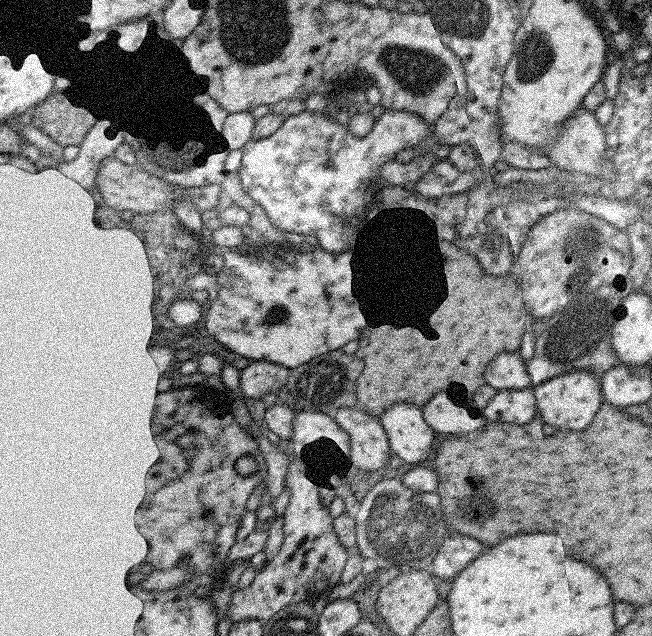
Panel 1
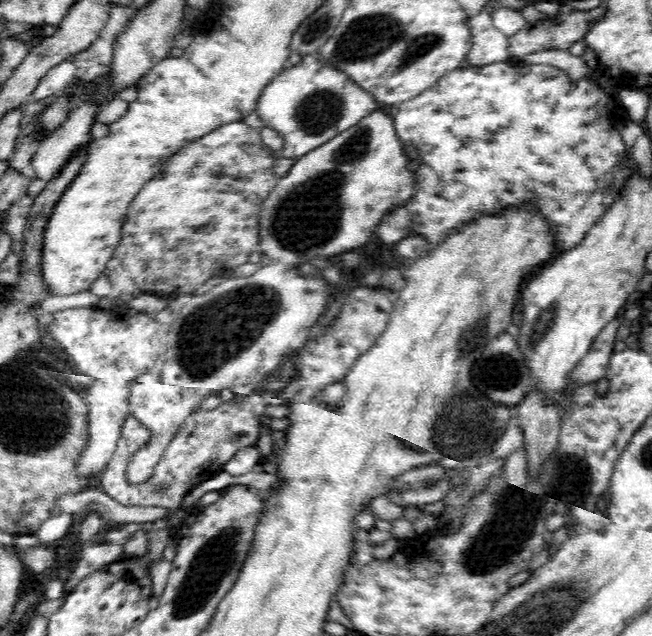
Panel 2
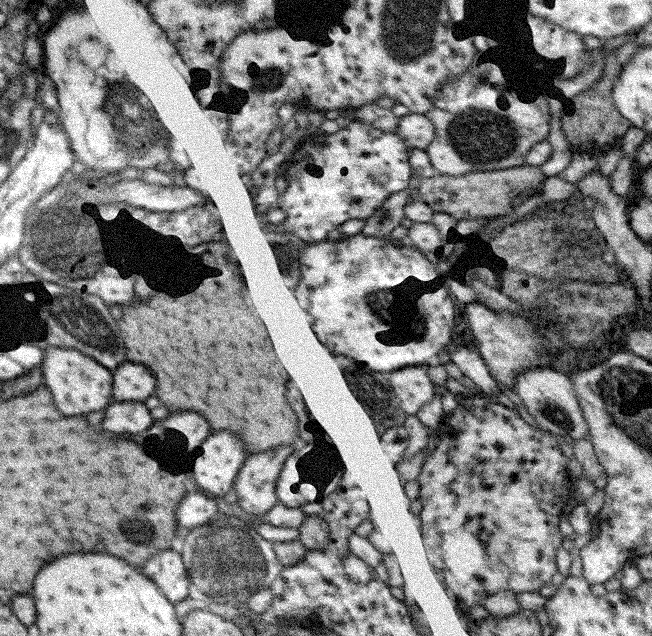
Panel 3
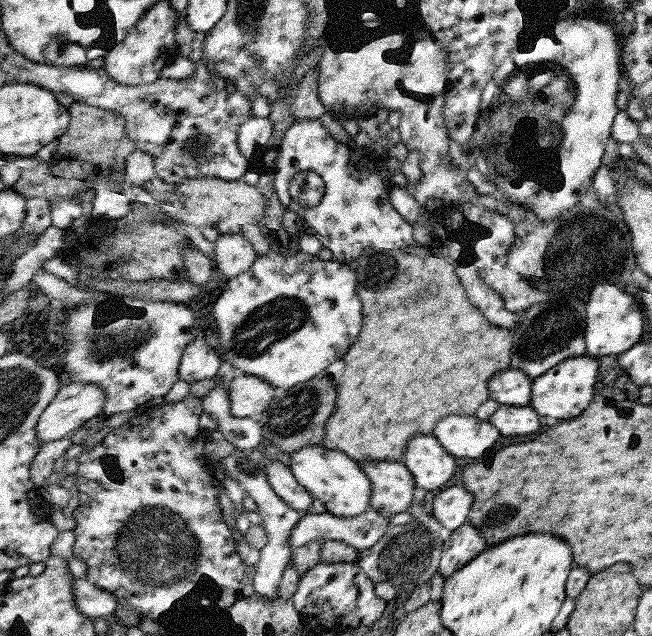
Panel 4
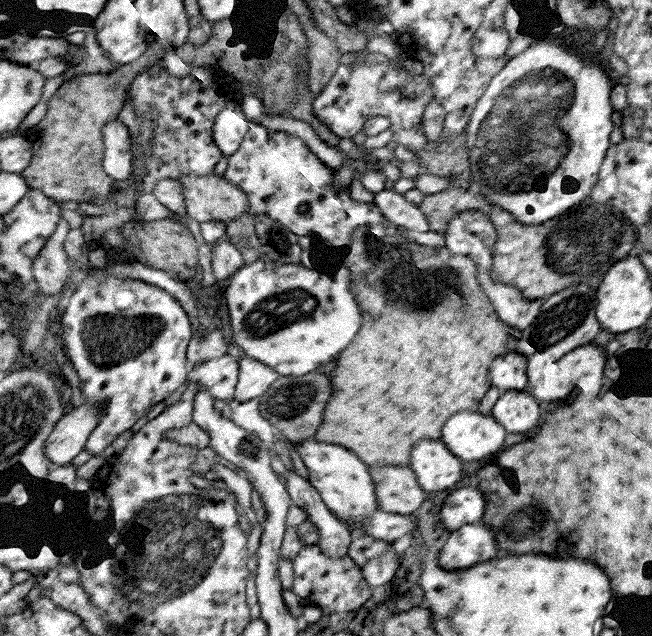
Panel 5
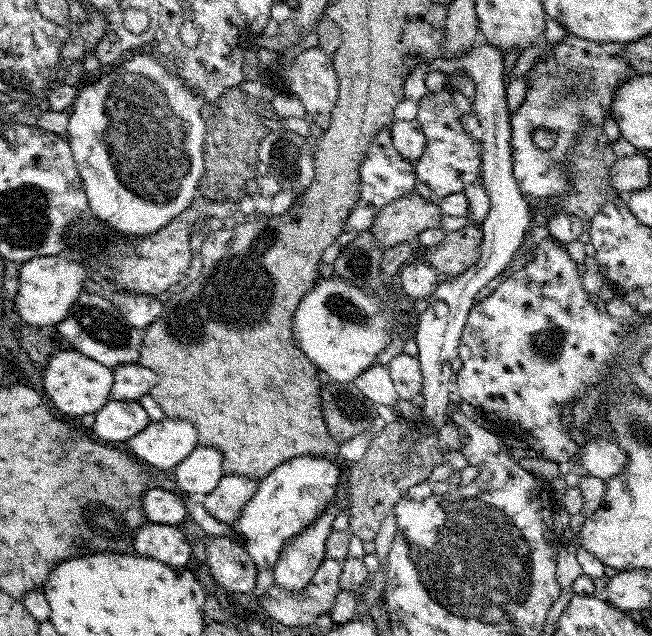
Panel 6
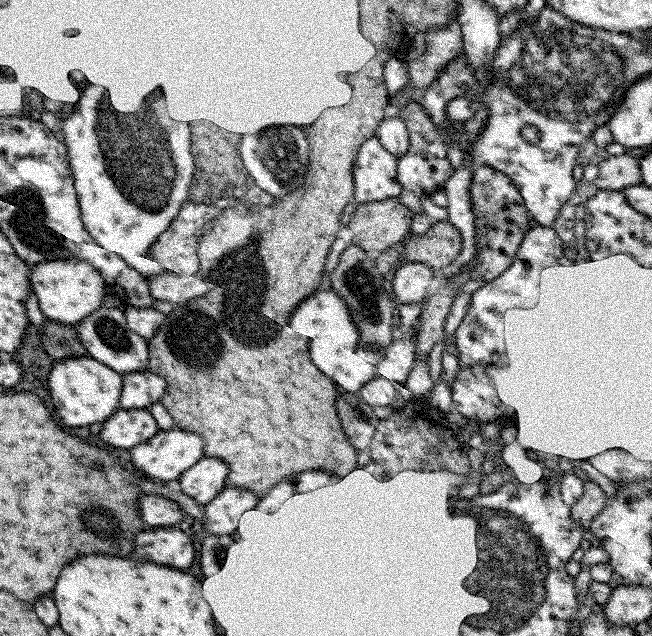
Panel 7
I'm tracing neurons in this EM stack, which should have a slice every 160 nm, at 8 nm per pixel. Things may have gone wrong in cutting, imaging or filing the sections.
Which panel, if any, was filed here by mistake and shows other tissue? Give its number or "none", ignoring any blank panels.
2

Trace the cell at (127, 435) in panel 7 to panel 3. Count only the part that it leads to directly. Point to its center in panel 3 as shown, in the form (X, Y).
(132, 417)

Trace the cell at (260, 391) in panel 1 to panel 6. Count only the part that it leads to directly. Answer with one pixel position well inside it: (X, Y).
(377, 383)

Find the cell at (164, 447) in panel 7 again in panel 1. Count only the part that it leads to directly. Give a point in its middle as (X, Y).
(447, 412)

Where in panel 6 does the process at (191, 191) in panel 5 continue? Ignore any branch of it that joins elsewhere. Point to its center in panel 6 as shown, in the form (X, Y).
(408, 216)

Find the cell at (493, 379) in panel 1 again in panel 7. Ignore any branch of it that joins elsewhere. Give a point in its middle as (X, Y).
(140, 390)

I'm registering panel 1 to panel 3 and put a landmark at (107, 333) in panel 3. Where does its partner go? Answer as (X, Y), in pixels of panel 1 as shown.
(543, 348)

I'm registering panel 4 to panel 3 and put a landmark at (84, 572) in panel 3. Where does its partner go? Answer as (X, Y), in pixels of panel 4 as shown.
(530, 549)

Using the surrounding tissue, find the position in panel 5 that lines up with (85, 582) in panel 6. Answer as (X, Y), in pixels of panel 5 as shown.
(566, 585)

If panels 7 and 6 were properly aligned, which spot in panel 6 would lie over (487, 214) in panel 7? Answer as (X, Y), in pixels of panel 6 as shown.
(498, 220)

